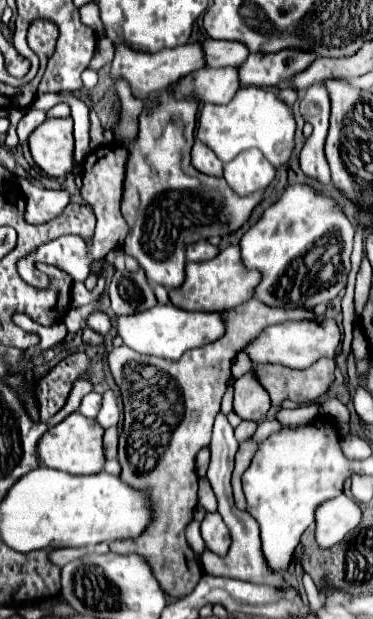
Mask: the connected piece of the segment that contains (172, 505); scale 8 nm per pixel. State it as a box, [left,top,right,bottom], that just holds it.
[109,298,315,598]

